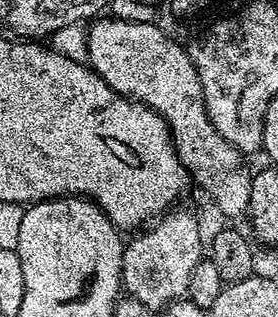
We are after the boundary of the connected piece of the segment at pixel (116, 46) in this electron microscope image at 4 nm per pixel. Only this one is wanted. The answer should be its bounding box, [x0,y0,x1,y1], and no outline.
[86,17,252,216]

